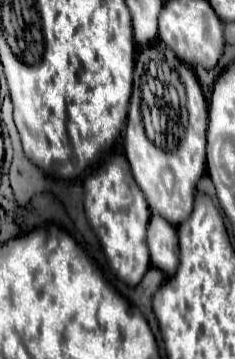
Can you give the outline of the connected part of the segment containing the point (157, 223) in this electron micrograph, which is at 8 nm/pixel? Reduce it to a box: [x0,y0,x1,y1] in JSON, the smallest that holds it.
[148,215,178,277]

